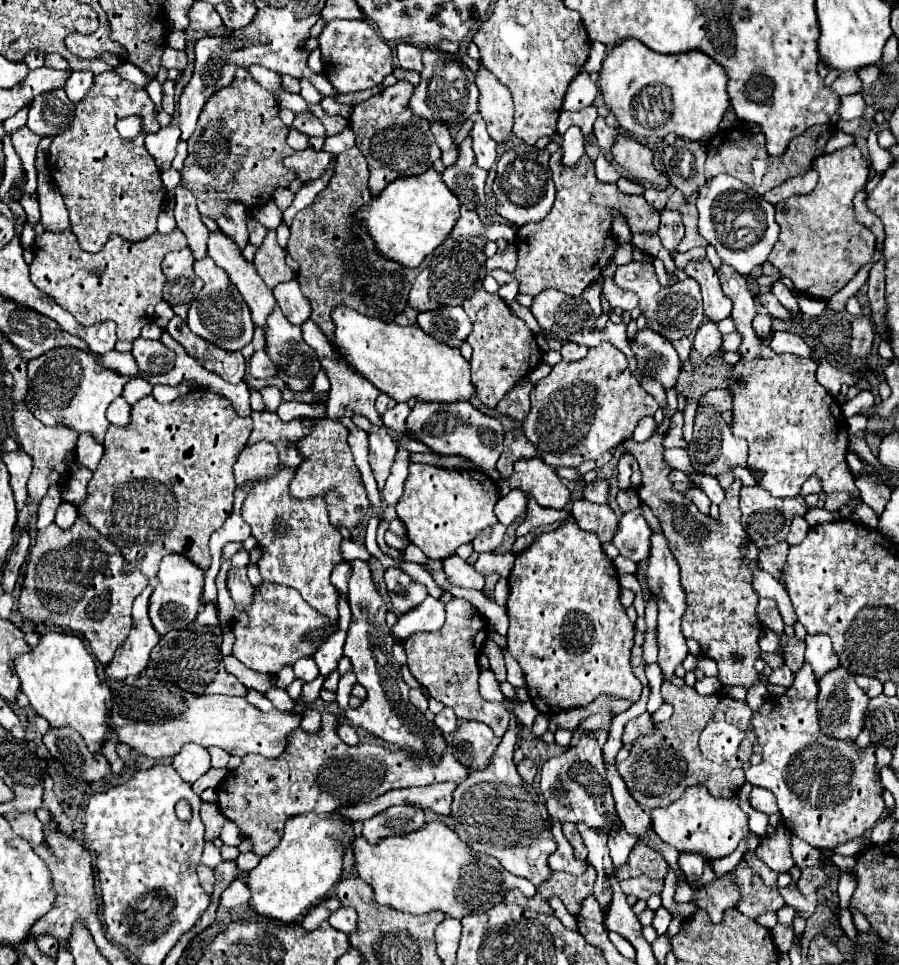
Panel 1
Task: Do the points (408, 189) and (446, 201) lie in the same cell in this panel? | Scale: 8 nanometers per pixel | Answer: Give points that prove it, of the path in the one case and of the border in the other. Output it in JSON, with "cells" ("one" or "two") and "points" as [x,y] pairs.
{"cells":"one","points":[[427,196]]}

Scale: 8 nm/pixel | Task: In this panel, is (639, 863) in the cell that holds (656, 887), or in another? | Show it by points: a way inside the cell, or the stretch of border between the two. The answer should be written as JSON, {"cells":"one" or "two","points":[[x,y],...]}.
{"cells":"two","points":[[620,881],[630,880],[631,878],[644,875],[646,877],[652,878],[653,880],[664,881]]}

